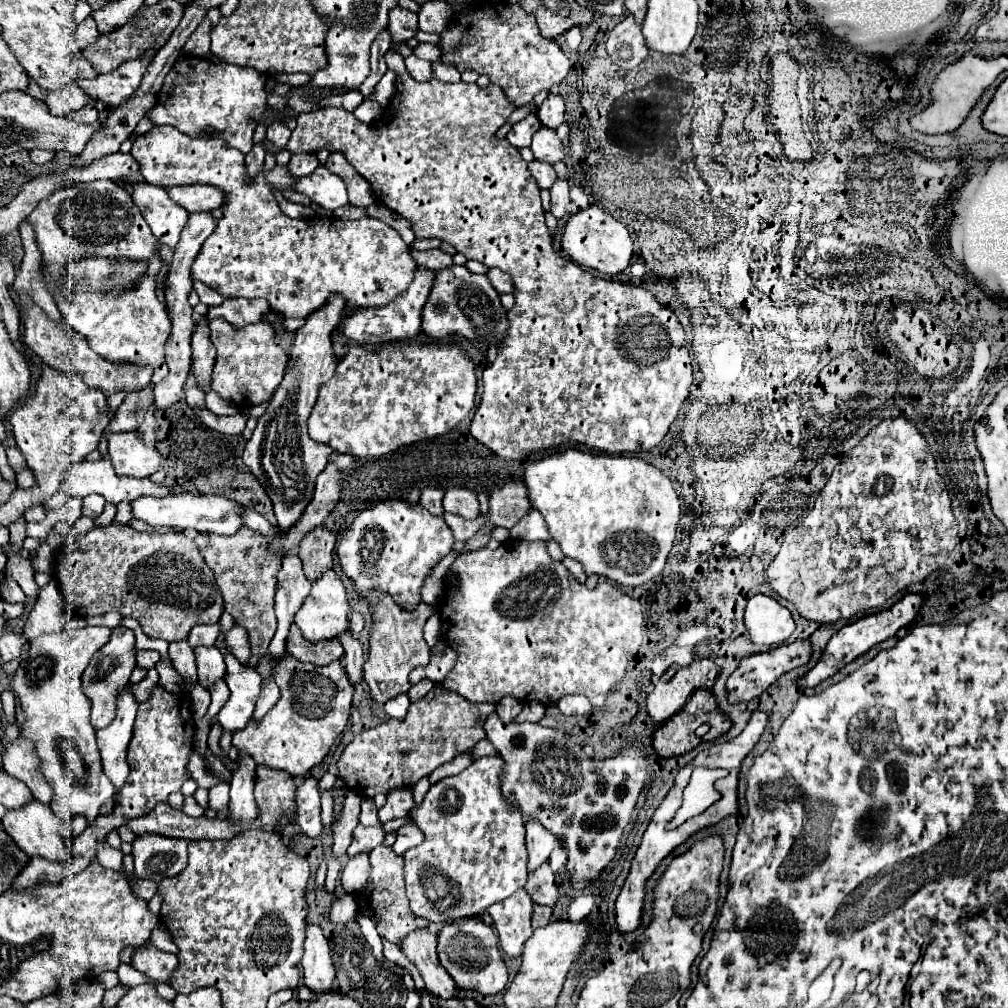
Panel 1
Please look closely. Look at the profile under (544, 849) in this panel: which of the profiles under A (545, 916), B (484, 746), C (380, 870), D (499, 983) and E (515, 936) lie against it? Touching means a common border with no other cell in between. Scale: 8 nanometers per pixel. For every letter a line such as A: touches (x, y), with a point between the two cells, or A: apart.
A: apart
B: touches (484, 755)
C: touches (405, 888)
D: touches (460, 919)
E: touches (503, 899)

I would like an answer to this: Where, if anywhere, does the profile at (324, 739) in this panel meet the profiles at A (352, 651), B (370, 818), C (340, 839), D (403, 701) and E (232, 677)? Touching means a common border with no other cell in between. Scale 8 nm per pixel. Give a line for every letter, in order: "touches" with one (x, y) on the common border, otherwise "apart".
A: touches (346, 673)
B: apart
C: apart
D: apart
E: touches (239, 730)

